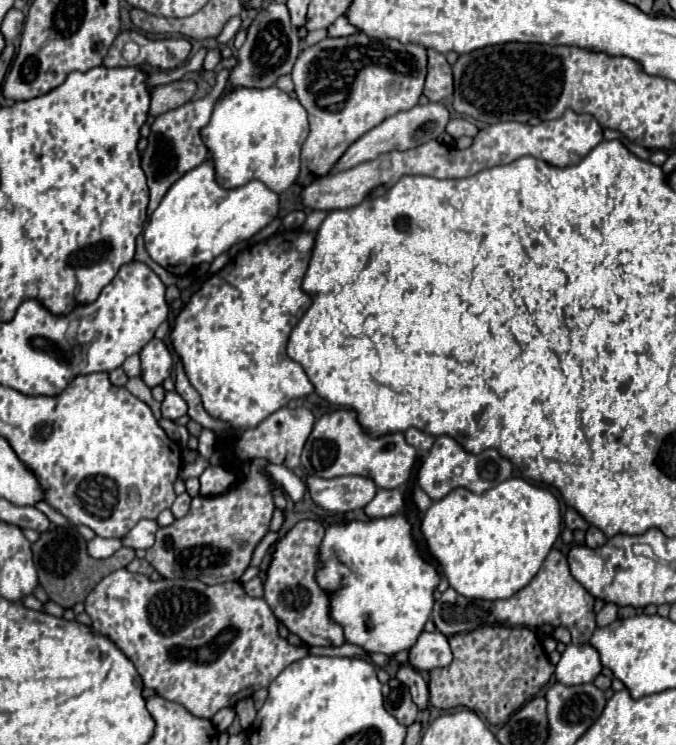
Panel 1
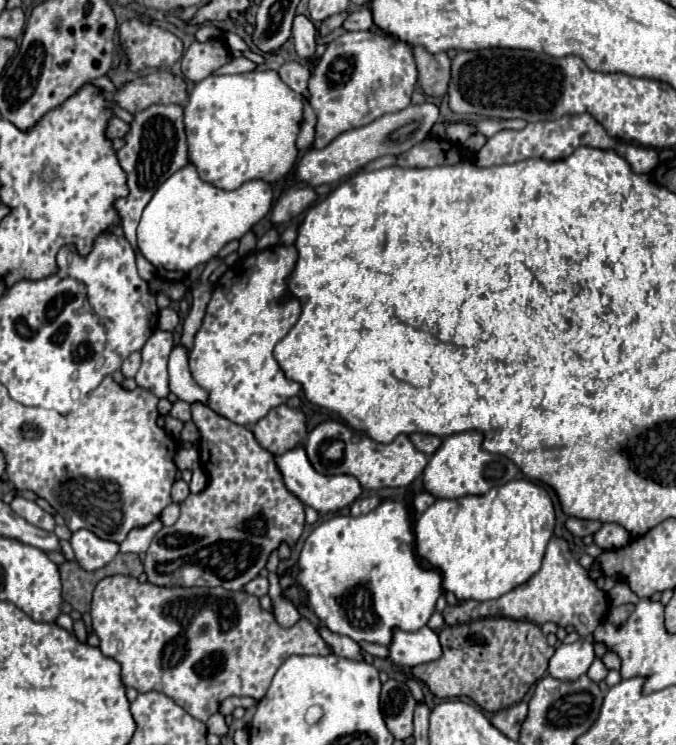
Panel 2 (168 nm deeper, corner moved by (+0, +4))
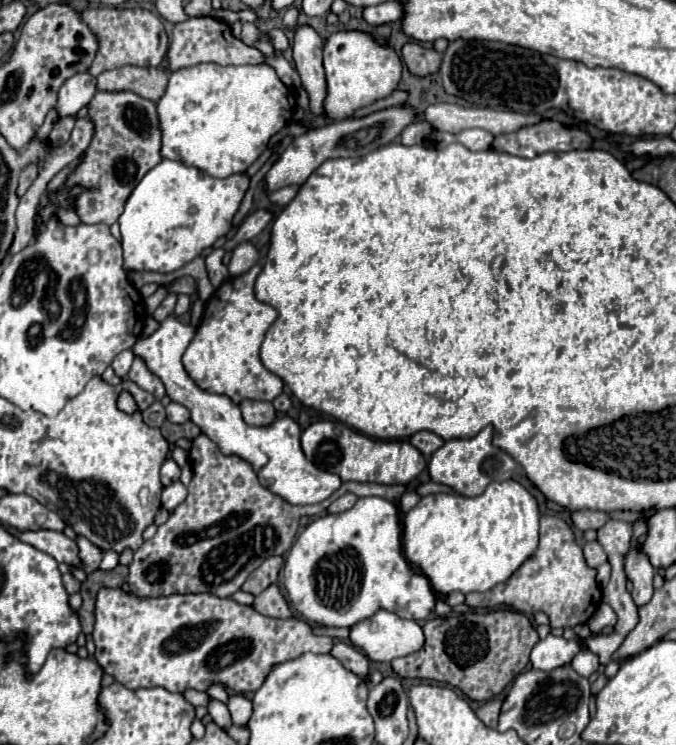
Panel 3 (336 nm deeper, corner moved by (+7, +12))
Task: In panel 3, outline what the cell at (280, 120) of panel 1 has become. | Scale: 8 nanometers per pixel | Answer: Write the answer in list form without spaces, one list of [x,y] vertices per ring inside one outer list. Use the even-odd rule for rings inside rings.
[[[209,62],[171,72],[165,96],[157,102],[163,132],[161,156],[183,162],[185,166],[195,166],[213,178],[227,178],[231,174],[245,172],[265,152],[269,140],[293,118],[296,106],[289,88],[267,64],[219,66]]]

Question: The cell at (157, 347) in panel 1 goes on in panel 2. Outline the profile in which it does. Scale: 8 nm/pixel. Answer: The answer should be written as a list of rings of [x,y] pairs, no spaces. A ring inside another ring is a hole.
[[[156,330],[142,348],[142,366],[136,374],[136,384],[144,390],[150,390],[158,398],[168,396],[168,352],[172,350],[174,340],[172,332]]]

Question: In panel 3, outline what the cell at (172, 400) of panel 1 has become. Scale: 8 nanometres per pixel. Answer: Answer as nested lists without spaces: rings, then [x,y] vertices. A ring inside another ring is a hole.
[[[171,402],[167,406],[167,420],[175,422],[175,424],[183,424],[183,422],[189,420],[189,410],[185,406],[177,404],[177,402]]]

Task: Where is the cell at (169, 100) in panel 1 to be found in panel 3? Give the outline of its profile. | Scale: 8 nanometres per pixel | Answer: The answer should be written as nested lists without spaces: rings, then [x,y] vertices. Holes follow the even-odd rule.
[[[121,66],[97,76],[97,90],[119,92],[129,90],[147,100],[159,100],[165,94],[169,82],[169,72],[163,68],[139,68],[139,66]]]

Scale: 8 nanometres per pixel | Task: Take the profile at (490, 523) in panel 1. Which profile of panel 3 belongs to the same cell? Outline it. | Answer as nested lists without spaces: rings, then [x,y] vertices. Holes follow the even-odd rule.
[[[505,480],[505,482],[491,482],[487,486],[487,490],[481,494],[481,496],[473,496],[473,498],[467,498],[467,496],[459,496],[459,494],[429,494],[429,496],[423,496],[421,502],[411,508],[403,520],[403,552],[405,552],[405,558],[413,564],[417,564],[425,576],[429,576],[429,582],[433,586],[433,590],[437,594],[443,594],[447,596],[449,592],[457,590],[457,592],[463,592],[463,594],[469,594],[469,592],[485,592],[501,582],[505,582],[535,550],[537,550],[537,542],[539,542],[539,504],[535,500],[535,496],[523,488],[519,482],[515,480]]]

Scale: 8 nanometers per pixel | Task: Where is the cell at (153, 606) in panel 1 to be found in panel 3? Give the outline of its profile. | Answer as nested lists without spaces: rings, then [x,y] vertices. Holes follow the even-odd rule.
[[[99,588],[97,592],[97,600],[95,600],[95,626],[93,626],[93,642],[97,646],[95,650],[95,660],[101,664],[103,672],[111,674],[117,682],[121,682],[125,688],[155,688],[161,686],[169,692],[177,692],[183,694],[185,690],[193,688],[193,690],[207,690],[211,684],[221,684],[225,688],[235,690],[237,694],[247,694],[247,692],[255,692],[265,676],[269,674],[273,664],[285,662],[285,660],[293,660],[297,656],[301,656],[303,652],[329,652],[333,646],[333,640],[329,636],[317,636],[311,632],[311,624],[301,620],[301,618],[287,618],[287,620],[277,620],[277,618],[269,618],[259,614],[253,606],[243,606],[239,602],[235,602],[233,598],[219,598],[215,594],[173,594],[173,596],[159,596],[159,598],[145,598],[145,596],[137,596],[133,592],[125,592],[123,588]]]

